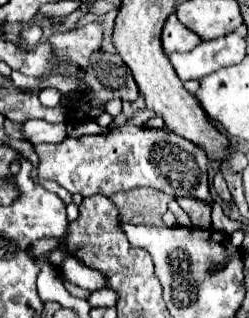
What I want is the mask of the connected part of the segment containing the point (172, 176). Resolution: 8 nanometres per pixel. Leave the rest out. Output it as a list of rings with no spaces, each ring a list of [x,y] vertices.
[[[133,124],[113,128],[109,134],[65,138],[59,144],[37,144],[39,178],[61,184],[71,194],[113,196],[135,186],[149,186],[173,196],[213,202],[207,184],[209,160],[193,142],[165,130],[147,130]]]

